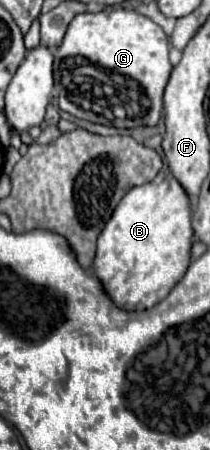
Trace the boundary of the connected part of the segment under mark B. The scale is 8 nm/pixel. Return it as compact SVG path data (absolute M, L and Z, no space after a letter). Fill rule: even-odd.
M167 176L161 184L147 182L123 196L99 234L95 274L119 308L145 310L161 302L183 278L191 264L191 246L191 198L173 176Z

